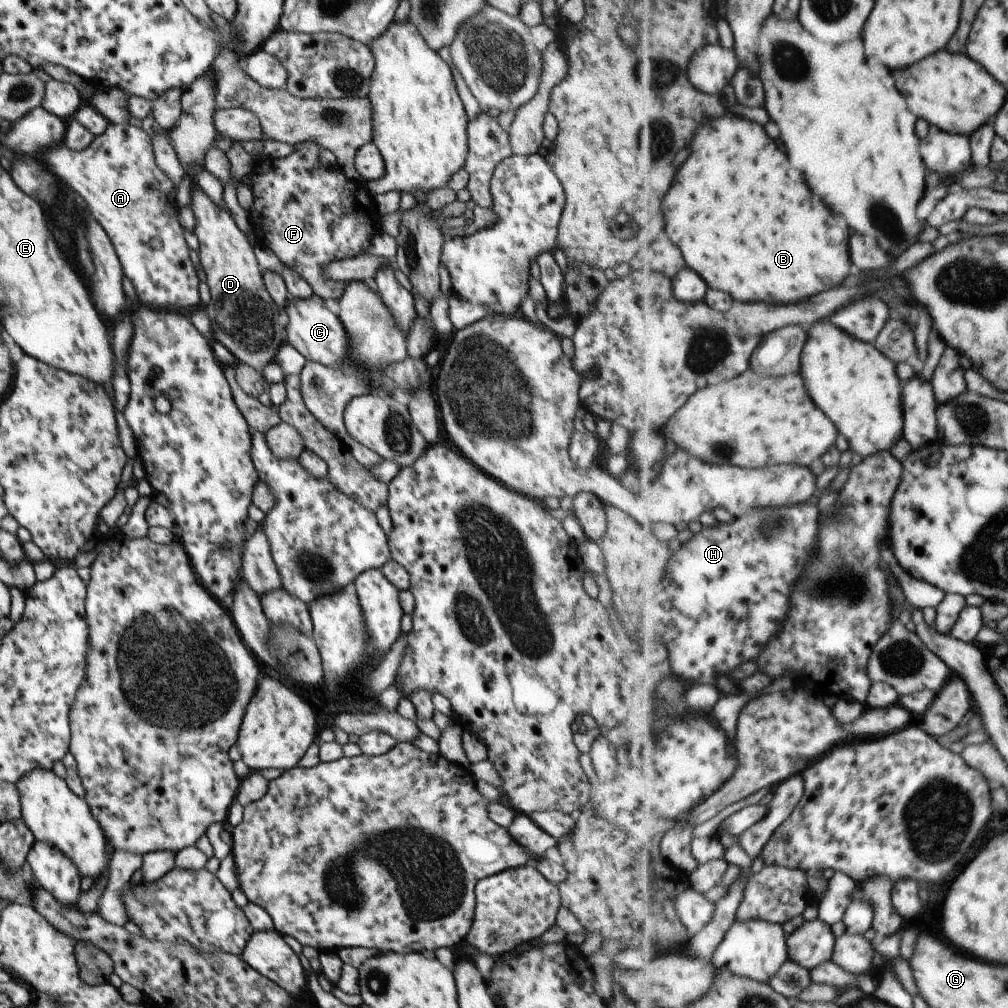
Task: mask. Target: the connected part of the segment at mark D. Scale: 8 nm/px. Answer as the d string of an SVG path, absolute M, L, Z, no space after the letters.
M192 184L190 194L190 206L195 218L192 232L198 240L199 264L205 274L204 282L210 294L210 300L203 306L203 309L210 324L212 339L222 344L235 358L236 363L247 365L262 374L263 368L273 362L275 353L285 342L286 318L266 291L253 249L244 233L235 225L231 214L226 213L224 209L217 208L201 189L193 188L194 185Z

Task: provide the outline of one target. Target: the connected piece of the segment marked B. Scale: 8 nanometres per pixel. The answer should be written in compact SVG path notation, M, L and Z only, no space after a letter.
M723 116L721 120L713 120L713 124L703 124L697 130L697 136L693 138L689 148L691 148L691 156L677 170L677 176L673 180L673 188L669 190L669 194L663 200L663 212L665 212L665 218L667 218L667 234L685 252L687 267L695 268L705 278L711 289L717 288L720 291L731 292L739 300L753 300L753 298L765 300L765 298L769 298L771 302L783 300L785 304L791 304L791 302L805 300L811 294L841 286L841 282L847 278L847 274L851 270L851 256L849 256L851 230L849 230L849 224L847 224L845 216L841 216L839 212L833 212L811 190L811 186L805 180L805 174L791 166L787 154L777 148L777 144L769 138L769 134L765 132L765 128L761 124L757 124L753 120L747 120L747 118L743 120L741 116Z

